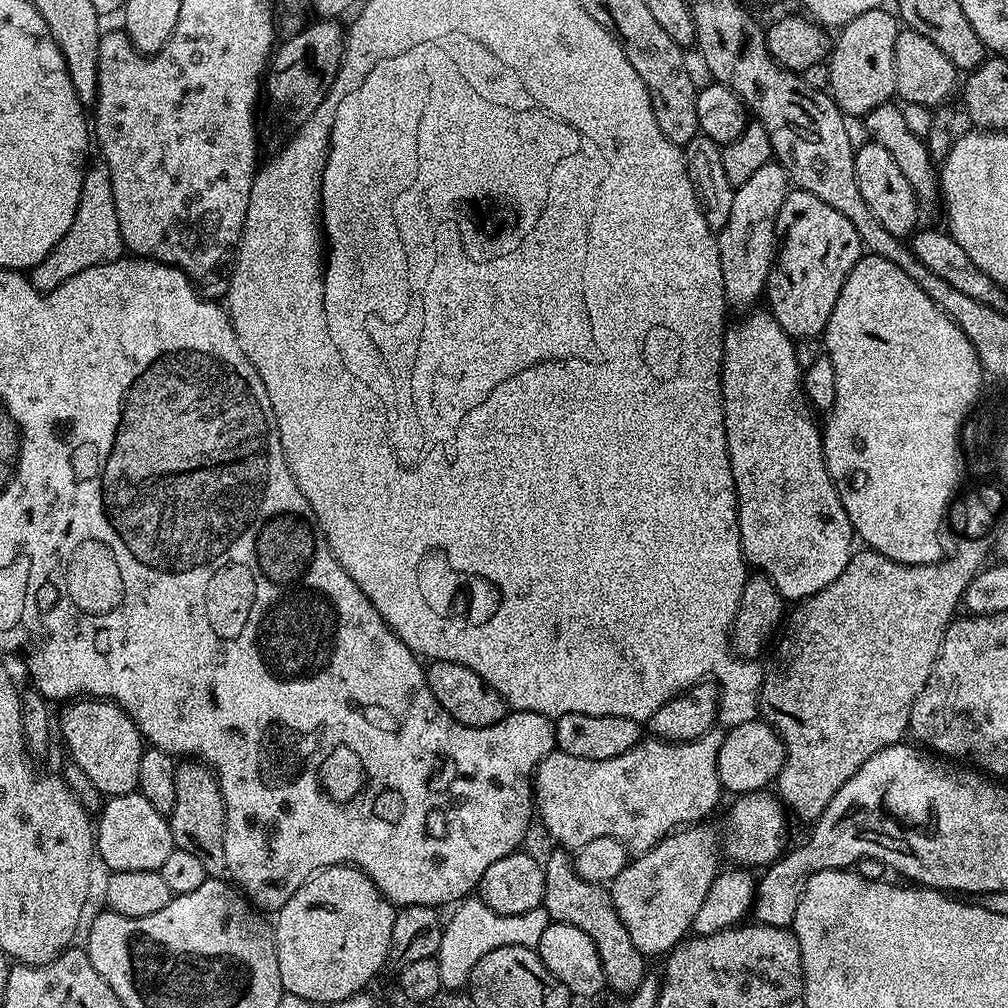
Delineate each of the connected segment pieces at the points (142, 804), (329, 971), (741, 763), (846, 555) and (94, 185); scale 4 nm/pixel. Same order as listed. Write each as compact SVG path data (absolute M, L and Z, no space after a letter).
M139 791L130 794L114 796L103 801L104 809L100 812L100 821L97 819L94 824L94 852L102 863L112 872L121 872L122 870L150 870L159 872L162 862L173 850L172 827L168 825L165 813L154 810L150 802L140 795Z
M331 864L328 868L323 868L321 872L313 872L312 877L302 886L298 886L298 890L294 890L292 897L275 913L274 935L278 950L278 974L282 978L285 993L289 996L306 998L310 1002L322 1002L325 1006L330 1002L338 1002L363 993L367 989L364 987L383 970L384 964L389 963L391 934L394 929L396 913L397 909L380 893L378 886L374 886L374 882L360 868L353 868L350 864Z
M762 718L741 725L729 727L724 732L724 742L718 752L718 778L725 793L743 794L759 792L780 777L784 765L786 750L779 732L768 725Z
M771 311L747 313L738 324L729 323L724 333L724 358L720 385L724 399L724 429L730 466L736 483L736 509L740 545L745 561L757 573L768 576L785 601L799 602L818 594L850 562L854 551L852 523L840 501L840 489L830 478L824 461L822 428L812 417L805 396L793 337L778 326Z
M89 167L70 230L62 234L62 242L58 242L58 246L54 246L54 250L50 250L38 266L30 269L30 279L41 294L47 294L62 286L62 282L74 278L74 274L82 274L82 270L90 270L90 266L102 266L119 260L125 252L122 234L118 230L118 210L114 210L114 190L110 178L103 167Z

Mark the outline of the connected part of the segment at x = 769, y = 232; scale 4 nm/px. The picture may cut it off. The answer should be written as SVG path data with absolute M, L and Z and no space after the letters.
M770 162L761 166L747 182L742 182L734 191L734 203L730 205L730 219L726 226L719 229L720 261L722 262L722 286L724 298L729 305L748 310L753 307L756 299L765 295L768 287L768 275L772 273L778 251L778 214L782 210L782 202L786 202L790 191L787 172L779 162Z

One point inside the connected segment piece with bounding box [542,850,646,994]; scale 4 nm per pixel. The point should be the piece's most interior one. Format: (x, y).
(569, 899)

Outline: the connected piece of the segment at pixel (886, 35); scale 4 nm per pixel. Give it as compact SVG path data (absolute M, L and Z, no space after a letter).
M887 7L866 10L839 29L827 61L830 82L827 91L849 117L867 116L874 106L889 103L896 96L894 74L894 42L902 31L897 17Z

